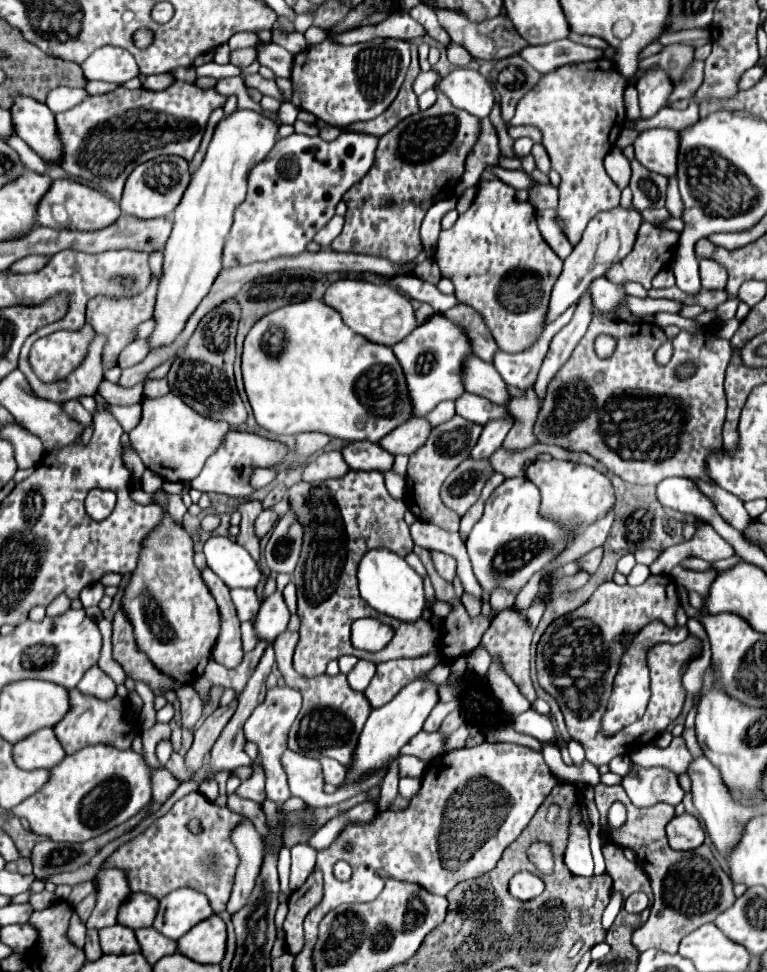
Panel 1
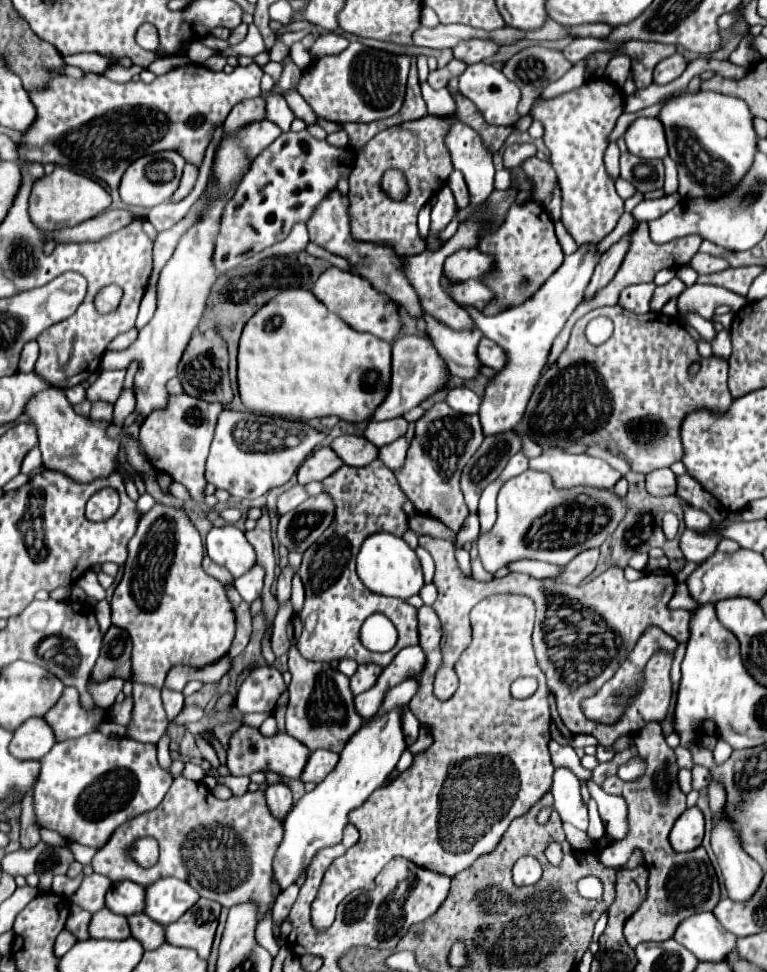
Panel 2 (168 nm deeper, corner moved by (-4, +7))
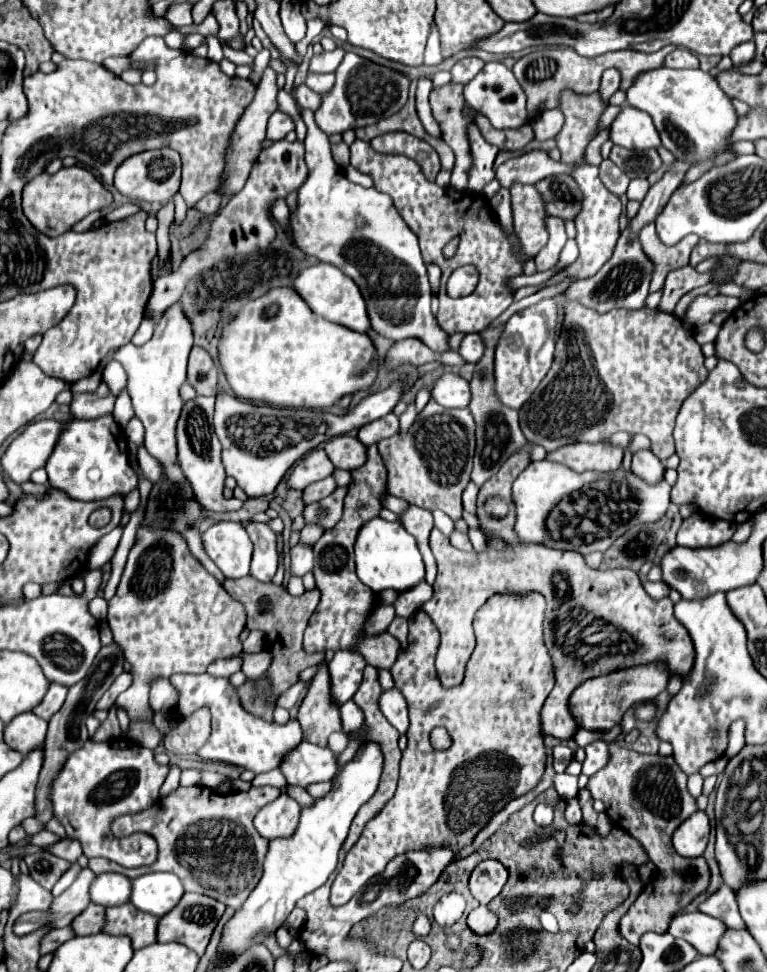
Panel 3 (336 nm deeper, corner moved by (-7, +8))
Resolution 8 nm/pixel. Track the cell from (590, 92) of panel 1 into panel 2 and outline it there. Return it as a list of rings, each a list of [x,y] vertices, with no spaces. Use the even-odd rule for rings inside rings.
[[[592,77],[582,87],[556,95],[552,99],[538,97],[530,109],[530,117],[544,125],[542,139],[550,149],[550,161],[558,175],[558,183],[562,187],[562,223],[578,245],[602,241],[616,227],[620,215],[624,213],[624,199],[616,193],[614,179],[608,175],[604,165],[604,151],[610,143],[608,135],[612,133],[618,117],[622,115],[622,107],[624,107],[624,95],[620,93],[620,89],[606,77]]]

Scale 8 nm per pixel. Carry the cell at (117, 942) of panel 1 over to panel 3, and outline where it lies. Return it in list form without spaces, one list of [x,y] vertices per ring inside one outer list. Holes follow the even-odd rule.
[[[89,904],[75,920],[71,922],[71,928],[75,936],[89,936],[89,934],[99,934],[105,924],[105,908],[99,904]]]

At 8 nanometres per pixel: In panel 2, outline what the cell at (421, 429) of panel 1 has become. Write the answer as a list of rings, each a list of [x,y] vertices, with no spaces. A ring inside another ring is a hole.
[[[398,417],[398,419],[390,419],[390,421],[372,421],[368,423],[366,431],[364,431],[364,437],[374,443],[376,447],[384,447],[400,437],[406,435],[408,431],[408,421],[404,417]]]

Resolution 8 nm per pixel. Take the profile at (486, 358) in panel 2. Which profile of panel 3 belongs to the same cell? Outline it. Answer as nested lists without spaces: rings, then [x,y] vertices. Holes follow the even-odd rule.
[[[465,334],[457,352],[461,354],[461,358],[465,362],[473,362],[475,364],[483,356],[483,352],[485,352],[481,336],[479,334]]]

